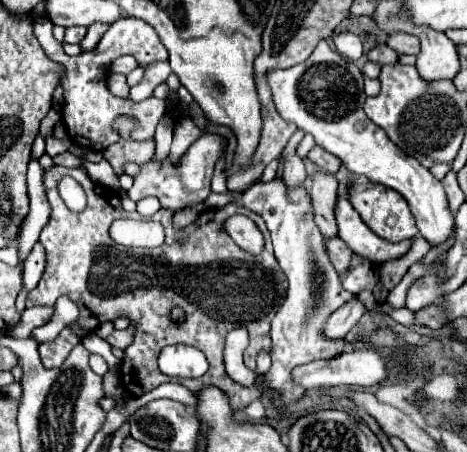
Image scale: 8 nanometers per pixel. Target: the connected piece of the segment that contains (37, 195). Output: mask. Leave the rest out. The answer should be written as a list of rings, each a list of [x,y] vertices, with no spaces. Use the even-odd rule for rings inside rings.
[[[31,159],[27,170],[27,191],[29,213],[24,219],[20,237],[18,237],[18,261],[22,263],[38,241],[38,233],[50,219],[50,203],[44,193],[43,169],[38,160]]]

